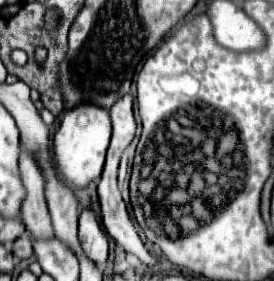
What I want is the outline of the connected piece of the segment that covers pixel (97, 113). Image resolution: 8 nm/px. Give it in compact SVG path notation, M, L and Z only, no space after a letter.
M81 103L81 107L73 107L73 111L65 111L61 119L61 127L53 139L53 153L55 153L57 171L69 187L81 189L101 175L109 139L111 139L109 109L93 107L93 103Z

